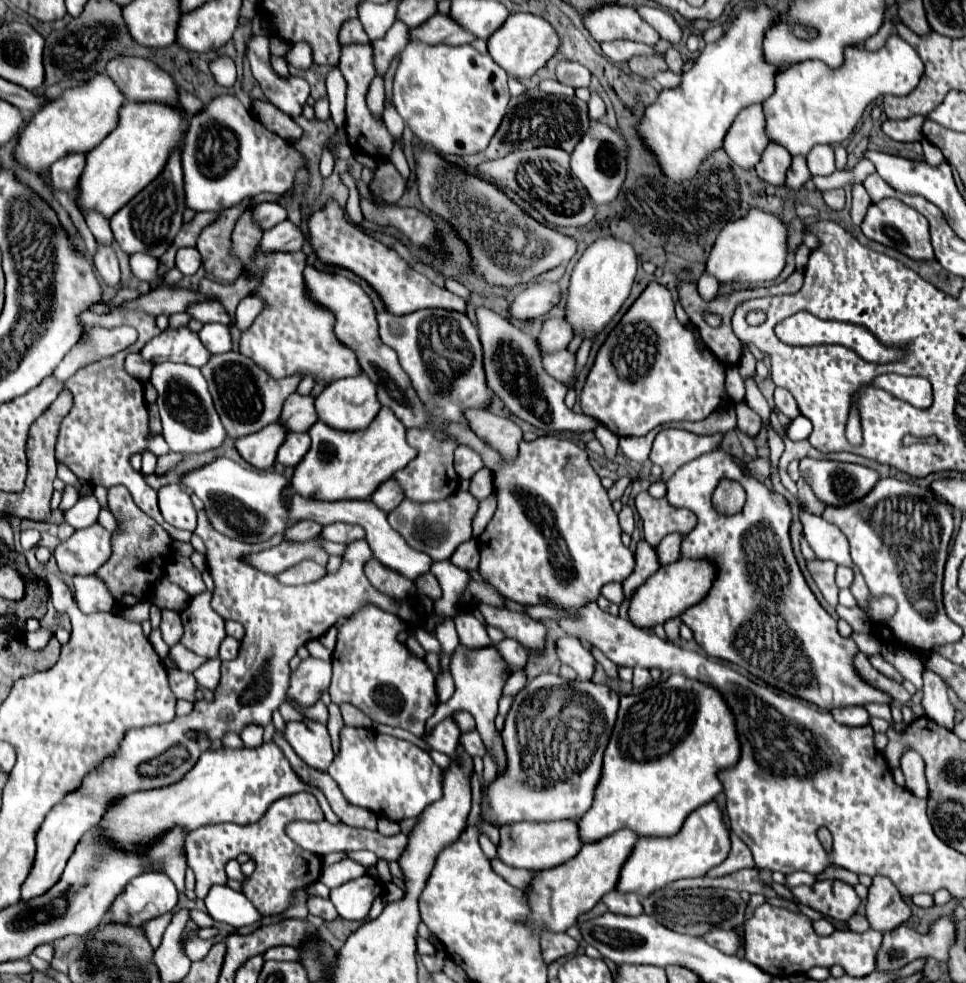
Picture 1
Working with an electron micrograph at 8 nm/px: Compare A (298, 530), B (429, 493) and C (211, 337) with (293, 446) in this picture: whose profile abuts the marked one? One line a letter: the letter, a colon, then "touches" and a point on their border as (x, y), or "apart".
A: apart
B: apart
C: apart

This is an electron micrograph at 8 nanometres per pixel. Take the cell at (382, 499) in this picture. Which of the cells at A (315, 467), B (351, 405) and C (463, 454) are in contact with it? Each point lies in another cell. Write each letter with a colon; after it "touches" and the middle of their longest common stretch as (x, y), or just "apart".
A: touches (379, 485)
B: apart
C: apart

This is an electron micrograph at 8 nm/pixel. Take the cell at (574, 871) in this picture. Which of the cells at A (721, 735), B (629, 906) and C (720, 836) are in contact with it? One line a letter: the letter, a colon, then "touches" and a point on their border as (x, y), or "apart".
A: touches (613, 833)
B: touches (606, 893)
C: touches (626, 862)

